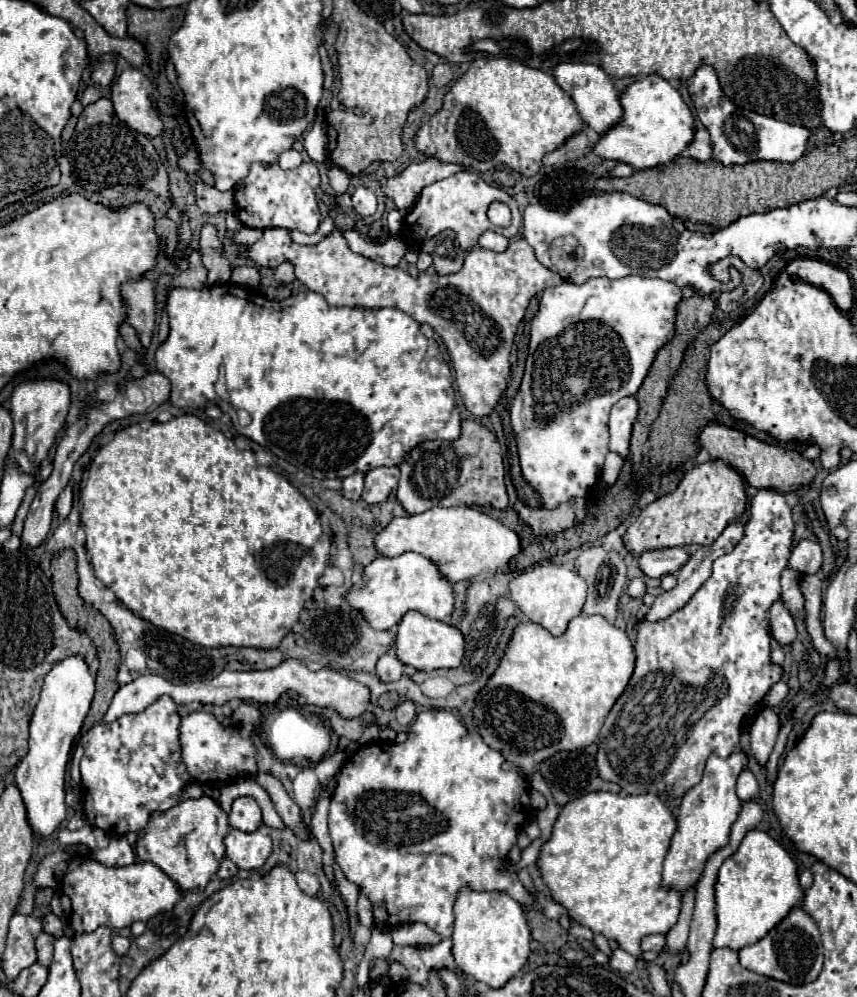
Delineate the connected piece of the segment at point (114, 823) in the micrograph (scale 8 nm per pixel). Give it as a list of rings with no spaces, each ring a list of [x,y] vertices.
[[[161,696],[155,704],[139,714],[125,714],[111,724],[95,724],[81,736],[85,754],[81,758],[83,778],[83,806],[91,826],[103,830],[109,836],[123,836],[127,832],[139,832],[153,810],[169,810],[181,800],[183,788],[189,784],[189,774],[181,758],[179,744],[179,710],[169,696]]]

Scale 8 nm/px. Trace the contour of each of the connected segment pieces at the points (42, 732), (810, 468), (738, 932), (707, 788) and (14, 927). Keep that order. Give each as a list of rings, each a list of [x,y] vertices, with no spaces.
[[[81,656],[67,658],[53,666],[45,676],[41,698],[35,706],[29,726],[29,752],[15,770],[15,784],[27,808],[27,822],[35,840],[47,840],[67,817],[65,804],[65,774],[67,760],[75,736],[83,726],[95,694],[95,678]]]
[[[709,424],[701,432],[701,446],[709,450],[713,460],[723,460],[731,468],[735,468],[743,476],[745,484],[753,486],[757,490],[765,488],[765,490],[777,490],[781,494],[789,494],[801,486],[809,486],[817,474],[813,462],[801,458],[797,452],[777,448],[777,446],[761,442],[757,438],[749,438],[743,432],[721,426],[721,424]]]
[[[751,830],[741,840],[735,854],[731,854],[719,868],[715,882],[715,914],[717,930],[713,938],[715,948],[741,950],[761,940],[793,906],[799,906],[803,890],[797,878],[797,864],[793,858],[763,830]]]
[[[735,752],[729,758],[707,758],[703,780],[691,790],[687,790],[681,800],[677,814],[677,830],[673,834],[671,848],[663,864],[661,888],[675,888],[683,896],[689,888],[697,886],[707,864],[707,858],[729,844],[731,826],[741,810],[741,800],[735,794],[735,782],[737,776],[745,770],[745,766],[747,756],[743,752]]]
[[[15,914],[11,918],[11,924],[9,924],[9,942],[7,942],[5,954],[3,954],[3,972],[5,972],[5,976],[9,980],[15,980],[17,974],[25,966],[31,966],[37,960],[37,954],[35,954],[35,938],[41,932],[49,932],[49,934],[61,938],[63,936],[63,922],[61,922],[61,918],[57,918],[55,914],[49,914],[43,920],[39,920],[35,916],[25,916],[25,914]]]

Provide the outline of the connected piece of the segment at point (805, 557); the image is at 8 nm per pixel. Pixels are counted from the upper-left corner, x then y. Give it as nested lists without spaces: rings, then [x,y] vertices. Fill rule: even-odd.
[[[801,540],[789,558],[789,568],[799,570],[801,574],[815,574],[821,568],[823,562],[823,552],[819,542],[813,540]]]

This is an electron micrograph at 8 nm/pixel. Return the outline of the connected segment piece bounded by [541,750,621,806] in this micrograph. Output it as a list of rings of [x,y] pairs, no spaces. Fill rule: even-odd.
[[[587,750],[557,752],[553,758],[547,760],[547,764],[541,764],[541,774],[547,786],[553,790],[559,806],[595,790],[607,790],[615,794],[621,792],[617,784],[605,782],[599,776],[595,768],[595,756]]]

